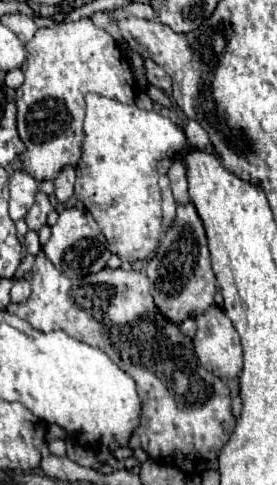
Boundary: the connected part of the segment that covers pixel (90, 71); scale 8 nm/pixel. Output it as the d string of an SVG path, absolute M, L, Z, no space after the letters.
M91 18L39 28L27 48L29 60L21 66L25 82L17 88L17 130L27 148L25 158L21 158L23 170L43 182L55 180L63 166L79 162L85 94L97 92L123 104L133 104L137 84L117 42L97 28Z

